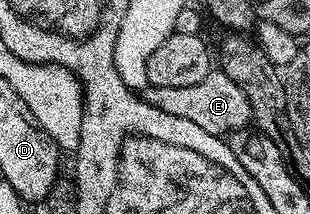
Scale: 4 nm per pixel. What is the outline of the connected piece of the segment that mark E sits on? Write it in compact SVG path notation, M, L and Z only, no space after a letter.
M213 68L198 84L185 87L149 85L142 97L150 105L173 114L178 119L190 120L203 131L221 136L230 136L235 130L245 129L251 123L248 121L254 118L254 112L246 100L246 92L242 92L242 88L238 88L238 84L234 84L234 80L230 80L230 76L226 76L219 68Z

